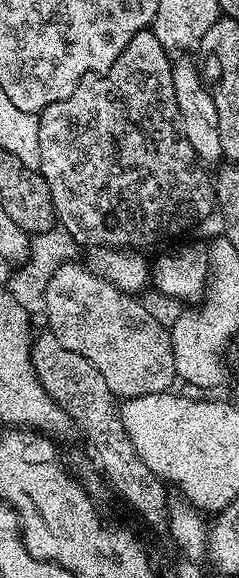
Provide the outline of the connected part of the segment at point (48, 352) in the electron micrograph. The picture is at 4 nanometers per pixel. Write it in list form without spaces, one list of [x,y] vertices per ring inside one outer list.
[[[45,330],[39,337],[37,335],[31,344],[31,355],[33,358],[33,369],[37,375],[37,381],[41,383],[41,389],[54,400],[66,414],[74,425],[81,427],[81,432],[85,435],[85,448],[89,451],[89,456],[93,459],[93,464],[109,479],[109,484],[145,519],[145,524],[149,528],[154,528],[162,534],[169,530],[169,505],[171,496],[168,496],[167,486],[156,474],[149,469],[147,462],[140,460],[135,454],[135,446],[131,446],[131,440],[127,438],[125,427],[121,421],[118,397],[113,395],[111,390],[107,390],[107,382],[103,382],[103,374],[83,358],[83,354],[75,354],[75,350],[67,350],[52,332]]]

